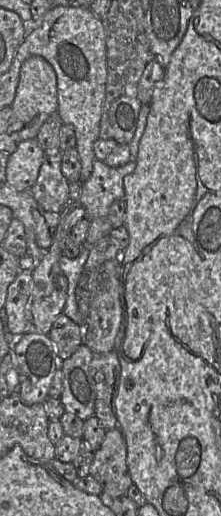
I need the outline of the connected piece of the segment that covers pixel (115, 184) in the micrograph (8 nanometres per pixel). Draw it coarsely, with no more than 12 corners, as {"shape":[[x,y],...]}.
{"shape":[[95,159],[78,204],[89,220],[124,199],[123,179],[136,161],[109,167]]}

